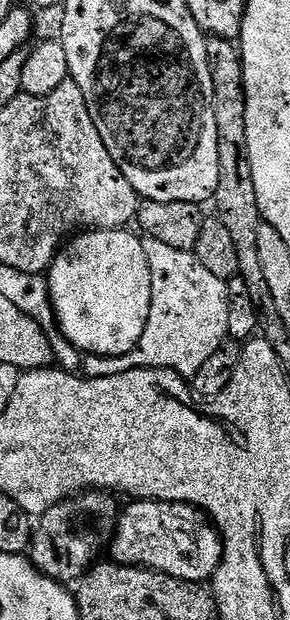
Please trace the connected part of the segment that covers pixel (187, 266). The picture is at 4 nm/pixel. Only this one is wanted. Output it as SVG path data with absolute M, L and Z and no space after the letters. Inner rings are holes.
M152 236L143 240L145 258L149 258L151 281L153 282L153 298L151 299L151 317L147 320L145 334L139 347L127 356L83 356L82 375L93 380L103 380L107 376L120 376L129 370L138 368L168 368L184 378L193 378L217 354L217 350L228 339L230 294L228 281L217 278L217 274L205 270L194 252L173 250L173 246L165 246L165 242L157 242Z

